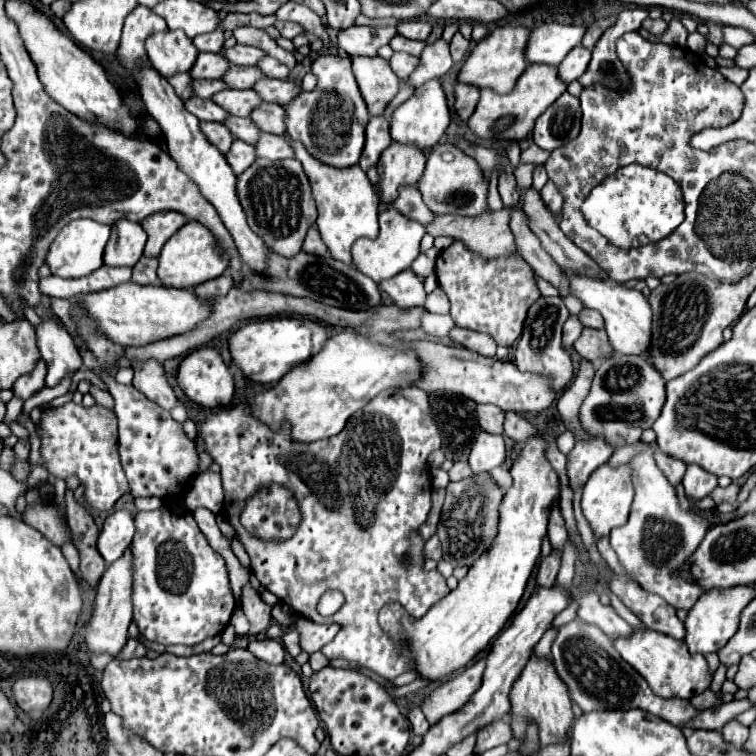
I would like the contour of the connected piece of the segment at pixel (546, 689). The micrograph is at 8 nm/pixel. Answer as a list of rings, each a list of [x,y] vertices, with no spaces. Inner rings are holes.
[[[535,653],[531,655],[529,663],[523,667],[521,675],[513,683],[511,691],[511,715],[513,715],[513,725],[523,727],[527,721],[535,721],[539,725],[539,741],[543,745],[551,745],[557,741],[563,741],[573,725],[573,713],[571,713],[571,699],[565,683],[559,679],[557,671],[553,669],[551,659],[537,657]]]

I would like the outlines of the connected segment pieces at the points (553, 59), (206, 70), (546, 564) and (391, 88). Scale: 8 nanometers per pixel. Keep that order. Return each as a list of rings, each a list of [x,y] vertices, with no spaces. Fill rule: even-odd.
[[[545,23],[535,27],[527,39],[525,59],[527,63],[559,65],[563,57],[581,43],[585,27],[581,25],[561,25]]]
[[[199,53],[193,67],[189,69],[189,75],[193,79],[221,79],[229,65],[231,63],[221,57],[221,53]]]
[[[551,549],[551,553],[545,559],[541,559],[539,573],[537,573],[537,585],[541,585],[541,587],[553,585],[557,571],[559,571],[559,563],[561,563],[561,553]]]
[[[353,57],[353,75],[371,115],[383,115],[385,107],[399,93],[401,81],[393,75],[389,61],[381,57]]]

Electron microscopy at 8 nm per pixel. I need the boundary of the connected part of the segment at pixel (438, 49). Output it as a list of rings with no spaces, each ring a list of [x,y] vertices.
[[[443,37],[433,41],[433,43],[429,43],[423,49],[419,59],[421,59],[421,65],[411,75],[411,79],[407,79],[407,83],[415,85],[415,87],[421,87],[423,83],[427,83],[431,79],[443,77],[451,69],[451,65],[453,65],[451,55],[449,55],[449,43]]]

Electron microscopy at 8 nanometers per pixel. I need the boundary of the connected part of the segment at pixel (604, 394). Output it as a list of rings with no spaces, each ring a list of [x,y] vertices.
[[[613,355],[595,371],[587,399],[579,409],[579,421],[591,435],[601,435],[615,447],[633,445],[641,439],[643,429],[651,427],[661,415],[665,403],[665,379],[645,357]]]

